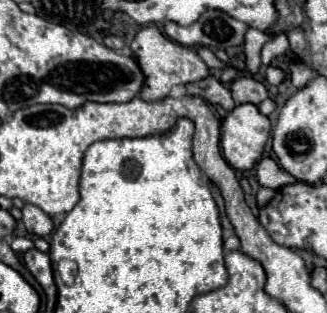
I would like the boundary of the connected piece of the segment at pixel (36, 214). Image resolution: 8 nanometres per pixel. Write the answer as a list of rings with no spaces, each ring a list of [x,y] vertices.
[[[25,203],[23,209],[21,209],[21,213],[23,213],[23,219],[21,221],[23,221],[23,225],[25,225],[25,229],[29,233],[33,233],[37,237],[49,237],[51,235],[53,221],[51,221],[51,217],[45,211],[41,211],[35,205]]]

